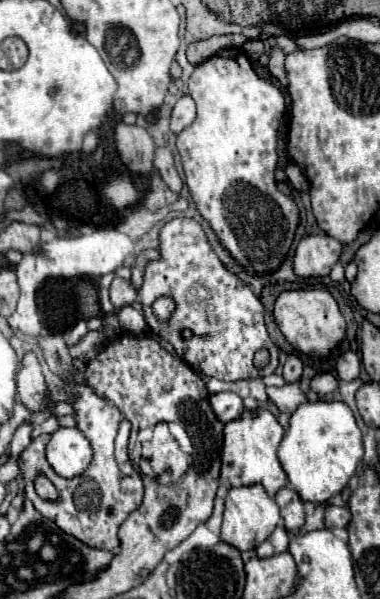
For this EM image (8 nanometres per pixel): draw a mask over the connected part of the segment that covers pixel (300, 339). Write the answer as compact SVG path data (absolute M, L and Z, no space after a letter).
M284 291L280 293L280 297L276 299L276 305L274 305L274 317L276 317L276 323L280 327L280 331L284 333L284 337L288 339L288 343L292 347L296 347L298 351L306 353L306 355L312 355L316 353L318 359L326 357L346 335L346 323L344 323L344 317L336 305L336 299L328 293L328 291Z

